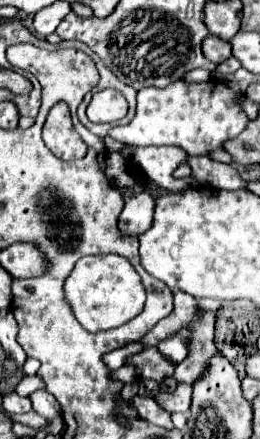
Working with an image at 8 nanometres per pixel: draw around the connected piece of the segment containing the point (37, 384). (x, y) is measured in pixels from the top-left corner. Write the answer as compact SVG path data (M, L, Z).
M25 375L21 381L19 381L19 385L17 385L17 393L19 395L23 395L23 397L29 397L33 391L39 391L39 389L45 389L45 383L43 383L43 379L41 377L29 377L29 375Z

